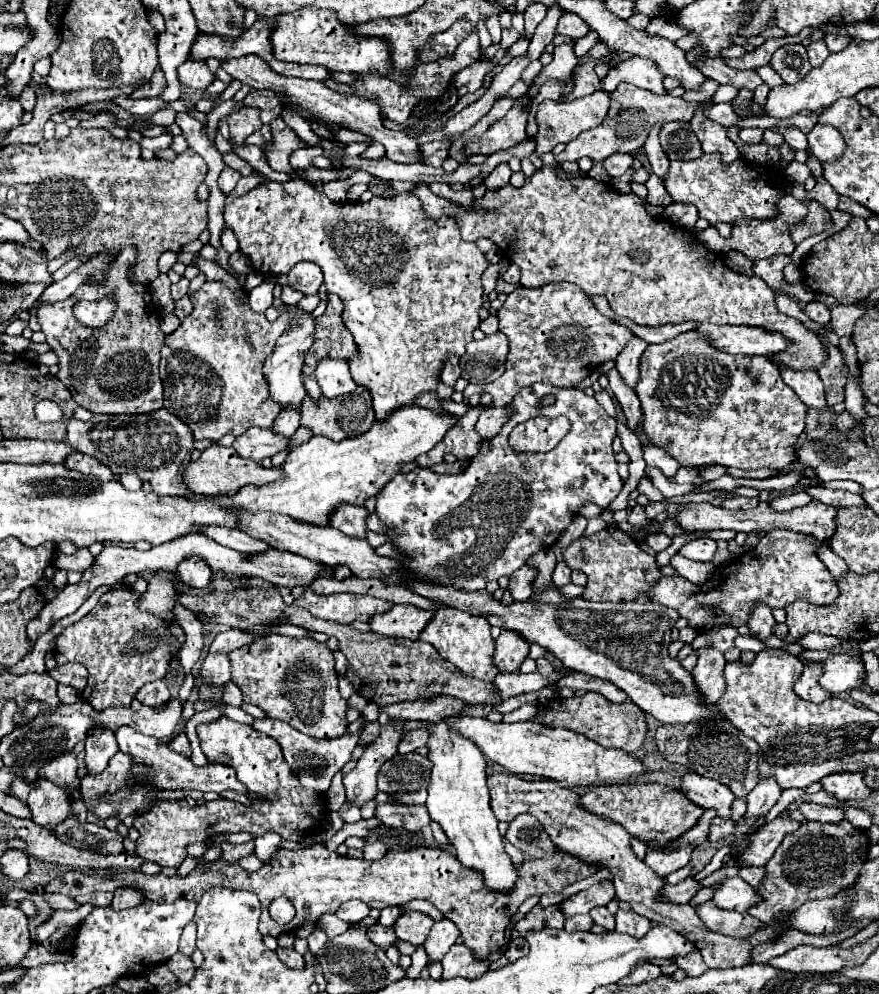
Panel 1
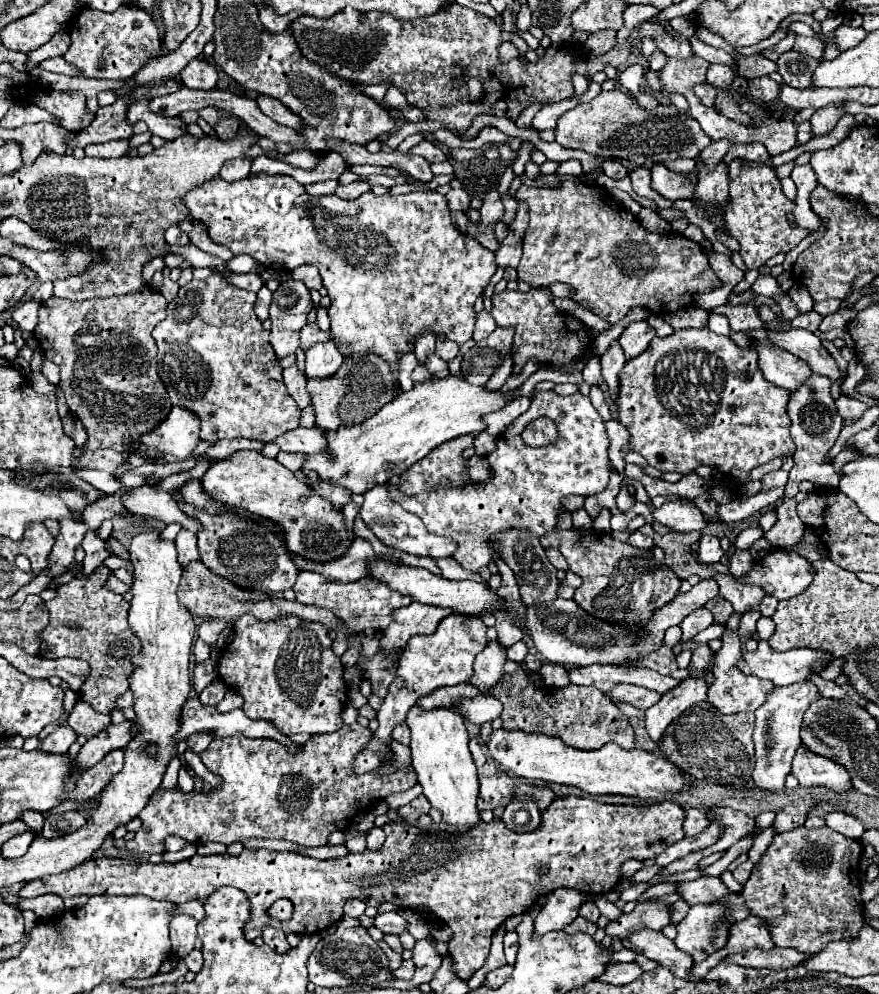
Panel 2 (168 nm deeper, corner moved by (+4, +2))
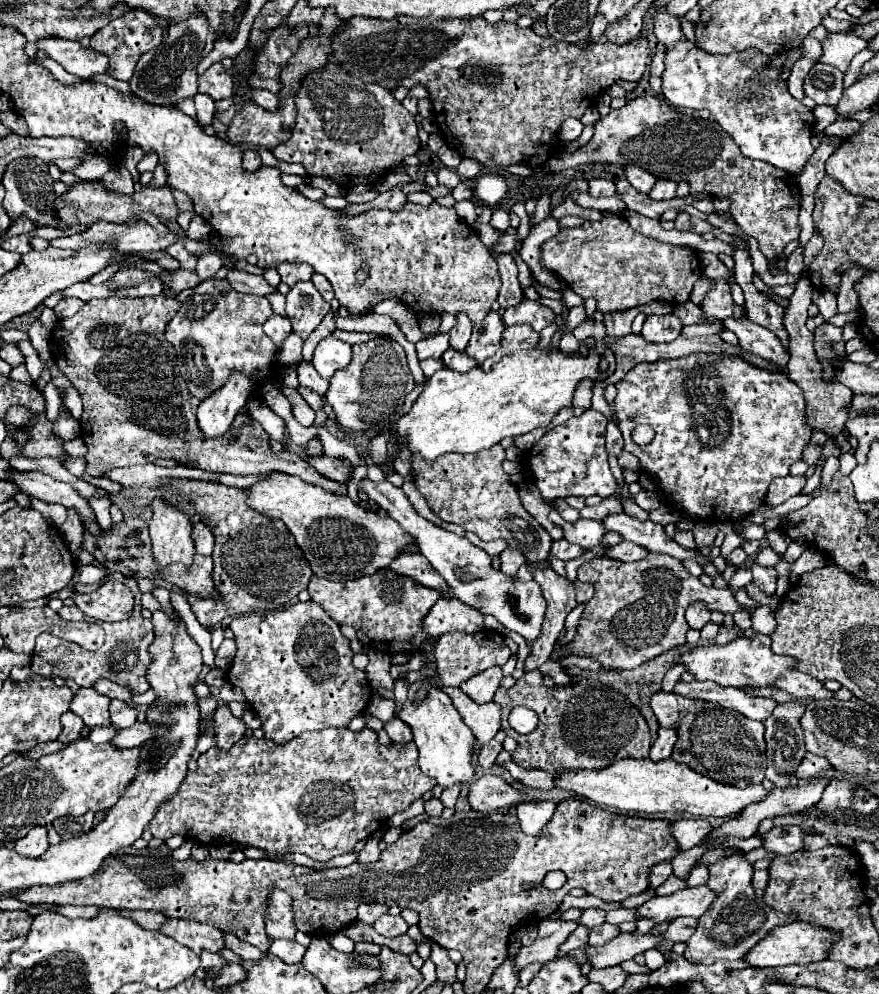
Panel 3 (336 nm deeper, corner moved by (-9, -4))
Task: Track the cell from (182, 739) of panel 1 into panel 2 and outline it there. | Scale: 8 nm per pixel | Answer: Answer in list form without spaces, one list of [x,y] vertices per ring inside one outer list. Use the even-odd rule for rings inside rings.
[[[194,734],[194,736],[190,736],[188,738],[188,748],[192,748],[194,752],[202,752],[202,750],[206,750],[206,746],[212,742],[214,738],[210,738],[210,734]]]

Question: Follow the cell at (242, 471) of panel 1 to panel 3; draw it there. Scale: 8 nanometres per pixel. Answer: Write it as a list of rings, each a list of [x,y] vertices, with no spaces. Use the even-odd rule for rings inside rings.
[[[269,472],[267,478],[243,490],[247,506],[267,518],[281,520],[295,536],[315,576],[327,580],[355,580],[385,568],[411,538],[395,520],[379,518],[377,512],[357,506],[349,496],[323,492],[313,484],[283,472]]]

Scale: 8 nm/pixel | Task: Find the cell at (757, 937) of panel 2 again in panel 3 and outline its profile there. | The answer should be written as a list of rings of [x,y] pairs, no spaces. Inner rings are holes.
[[[791,922],[785,926],[775,926],[771,932],[767,932],[765,938],[761,938],[745,956],[745,962],[749,966],[757,968],[775,968],[775,966],[787,966],[787,964],[807,964],[815,960],[827,958],[827,948],[837,940],[833,932],[827,932],[815,924],[805,922]]]

